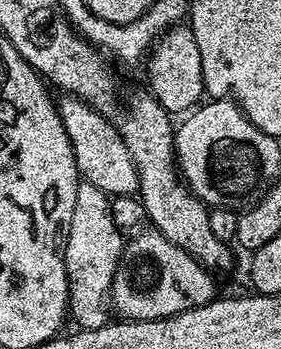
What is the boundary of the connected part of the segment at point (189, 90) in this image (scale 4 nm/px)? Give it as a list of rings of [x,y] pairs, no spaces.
[[[179,23],[167,29],[154,42],[145,65],[146,77],[150,80],[148,91],[167,113],[189,114],[203,100],[206,88],[204,67],[200,67],[200,47],[196,47],[196,35],[192,35],[192,31],[185,24]]]

